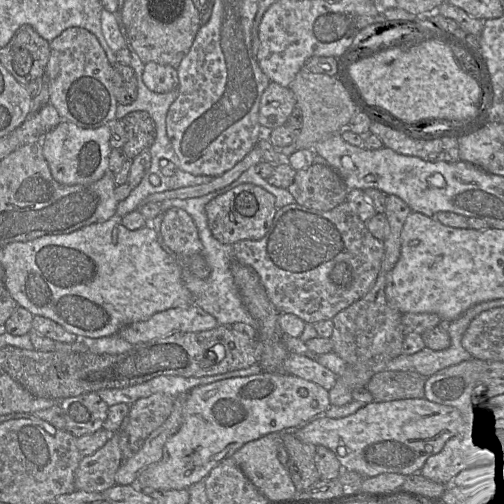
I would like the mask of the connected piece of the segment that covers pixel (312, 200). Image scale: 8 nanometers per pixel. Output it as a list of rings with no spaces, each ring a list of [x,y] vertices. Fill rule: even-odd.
[[[314,162],[296,171],[293,183],[287,188],[296,202],[310,209],[330,211],[346,201],[348,187],[339,173],[328,164]]]

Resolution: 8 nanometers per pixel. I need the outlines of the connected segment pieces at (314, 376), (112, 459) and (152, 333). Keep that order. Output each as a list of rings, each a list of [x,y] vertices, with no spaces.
[[[296,353],[288,355],[284,362],[284,368],[287,374],[312,381],[328,391],[333,388],[337,380],[336,374],[316,360]]]
[[[119,430],[95,453],[82,457],[74,475],[76,490],[103,492],[116,485],[116,473],[122,464]]]
[[[195,304],[158,312],[146,321],[123,327],[117,335],[135,345],[177,331],[201,332],[219,325],[214,316]]]

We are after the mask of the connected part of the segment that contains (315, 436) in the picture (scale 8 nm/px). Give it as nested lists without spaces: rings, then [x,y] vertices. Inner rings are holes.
[[[408,398],[368,403],[355,413],[342,418],[330,418],[322,414],[292,432],[303,442],[316,447],[324,446],[334,452],[342,469],[355,471],[363,477],[373,477],[382,473],[413,475],[420,472],[425,461],[437,454],[446,441],[460,430],[461,425],[462,416],[458,409],[431,402],[426,398]]]

